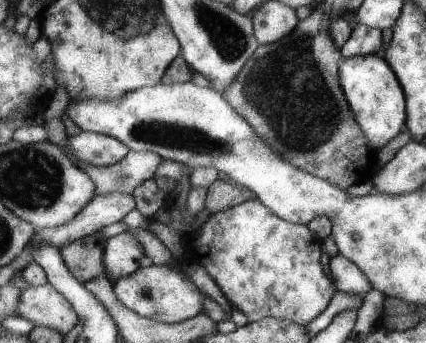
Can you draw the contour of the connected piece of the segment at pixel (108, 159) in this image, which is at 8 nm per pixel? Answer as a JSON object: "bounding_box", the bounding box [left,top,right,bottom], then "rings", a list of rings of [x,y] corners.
{"bounding_box":[69,131,128,166],"rings":[[[89,131],[69,137],[69,149],[77,159],[95,166],[114,165],[128,153],[128,148],[120,140]]]}

